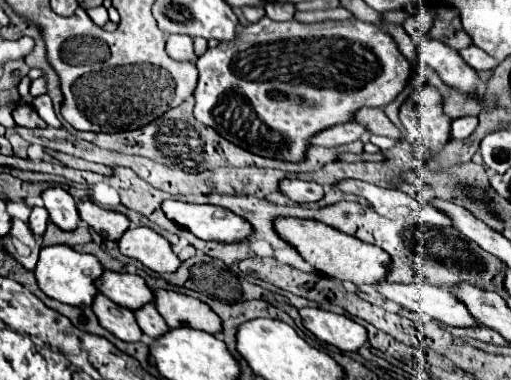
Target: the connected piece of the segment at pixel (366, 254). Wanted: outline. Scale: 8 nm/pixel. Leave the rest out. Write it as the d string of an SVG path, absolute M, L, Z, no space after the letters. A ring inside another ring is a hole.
M279 217L273 219L275 233L295 247L295 251L303 257L305 263L309 263L315 271L339 279L339 281L351 281L355 285L365 285L365 283L377 283L385 279L387 267L389 267L389 255L369 243L363 243L351 235L345 235L333 227L327 227L321 221L315 219L291 219L291 217Z

